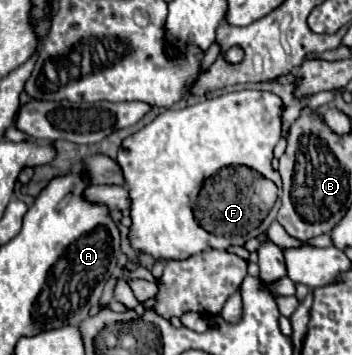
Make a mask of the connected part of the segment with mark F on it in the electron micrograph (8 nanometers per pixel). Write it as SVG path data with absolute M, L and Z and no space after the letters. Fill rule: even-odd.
M237 90L208 97L184 110L166 110L140 132L128 136L118 150L116 162L122 168L124 188L130 196L130 246L150 254L154 260L184 260L208 248L226 250L230 246L244 246L247 240L265 232L276 220L281 206L282 180L272 168L272 150L280 140L282 110L282 100L270 92ZM238 164L256 172L228 172L228 166ZM256 176L266 176L278 186L278 200L271 210L264 202L258 202Z

